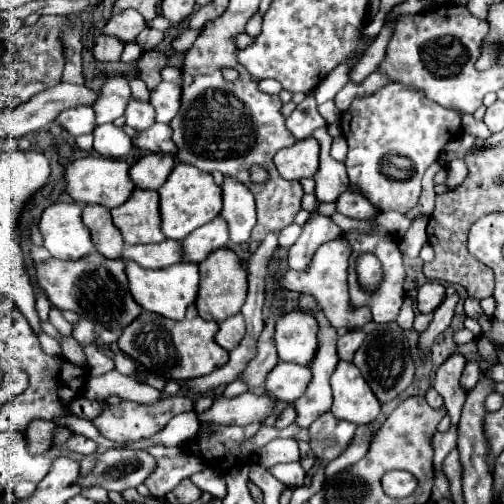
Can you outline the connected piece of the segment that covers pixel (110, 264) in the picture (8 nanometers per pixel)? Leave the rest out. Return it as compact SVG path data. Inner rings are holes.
M93 251L77 261L47 259L43 261L43 291L53 307L59 311L75 311L93 325L109 331L121 331L129 321L133 321L143 309L129 297L125 281L125 263L121 259L105 259L101 253ZM87 273L87 281L85 281Z

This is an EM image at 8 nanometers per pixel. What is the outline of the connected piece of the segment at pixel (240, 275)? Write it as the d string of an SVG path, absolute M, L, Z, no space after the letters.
M221 247L221 249L209 253L199 263L199 273L201 273L201 281L199 281L199 293L197 293L195 305L197 305L197 311L201 313L201 317L205 317L207 321L221 323L227 317L241 311L245 297L247 297L247 273L241 267L241 261L235 255L235 251Z

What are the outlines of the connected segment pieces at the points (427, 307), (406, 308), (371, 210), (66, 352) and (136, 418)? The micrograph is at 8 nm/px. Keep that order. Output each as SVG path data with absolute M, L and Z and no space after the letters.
M429 281L417 289L417 309L421 313L433 313L445 299L445 287L437 281Z
M405 295L403 307L401 307L399 317L397 317L397 325L401 325L401 329L407 331L407 329L413 327L413 317L415 317L415 313L413 313L413 301L411 301L409 295Z
M345 191L337 199L337 211L353 219L371 219L377 213L377 209L361 193L353 191Z
M63 337L63 343L61 343L61 349L63 349L63 357L69 359L69 363L79 363L79 361L85 361L85 353L81 349L81 345L73 339L73 337Z
M173 395L173 397L165 397L159 399L155 403L135 403L135 401L121 401L119 405L109 405L109 403L101 403L103 411L93 419L93 425L99 429L99 433L111 441L137 441L137 439L147 439L153 433L157 433L159 429L163 429L171 417L191 411L193 403L189 397L183 395Z

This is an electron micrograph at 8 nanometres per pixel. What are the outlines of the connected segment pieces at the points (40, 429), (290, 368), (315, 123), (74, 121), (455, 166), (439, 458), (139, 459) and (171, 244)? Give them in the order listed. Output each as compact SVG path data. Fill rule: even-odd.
M34 420L27 430L29 452L33 455L45 452L51 444L55 424L51 421Z
M279 361L273 369L273 373L269 373L265 387L267 387L267 393L273 395L275 399L293 403L297 397L301 397L305 393L311 379L313 379L313 375L311 375L309 367Z
M309 93L305 97L305 101L299 103L295 107L295 111L287 117L287 127L289 127L289 131L293 133L295 139L307 139L307 137L311 137L311 133L315 129L327 127L327 121L317 111L313 93Z
M73 107L73 109L65 109L63 113L59 113L55 121L69 135L77 137L83 133L93 133L95 111L93 111L93 107Z
M451 161L451 163L447 163L445 169L449 173L449 177L445 181L445 185L449 185L449 189L455 189L467 177L467 165L463 161Z
M451 427L445 433L437 433L433 437L433 447L435 447L435 469L443 471L443 459L447 457L447 453L455 447L455 439L457 439L457 427Z
M113 449L97 459L93 473L87 479L79 479L79 485L103 485L107 491L123 491L141 485L155 467L155 457L143 449Z
M165 239L163 243L157 245L127 245L123 249L123 259L127 261L135 261L141 267L149 267L149 269L161 269L161 267L169 267L181 261L183 249L179 241L173 239Z

